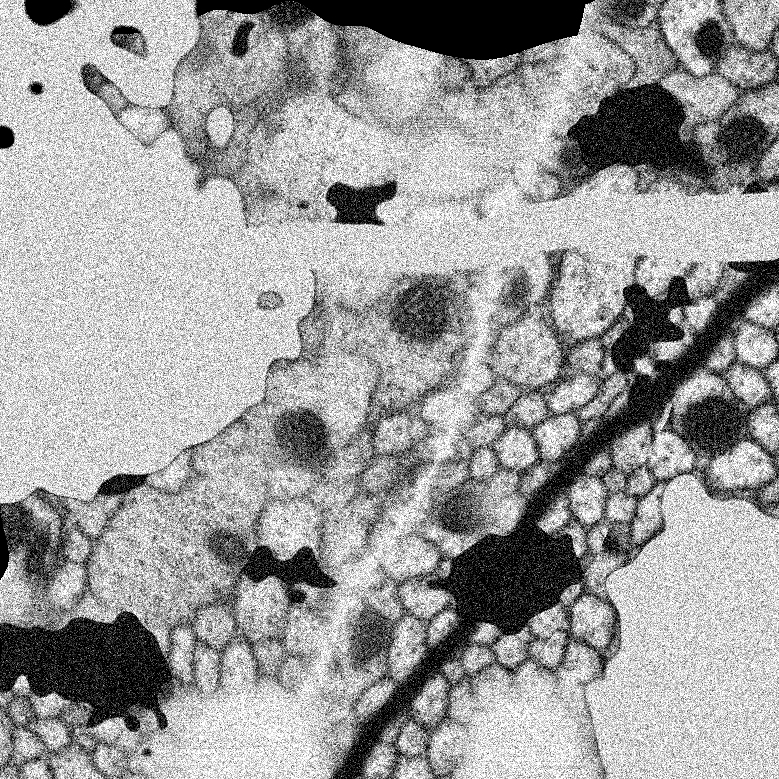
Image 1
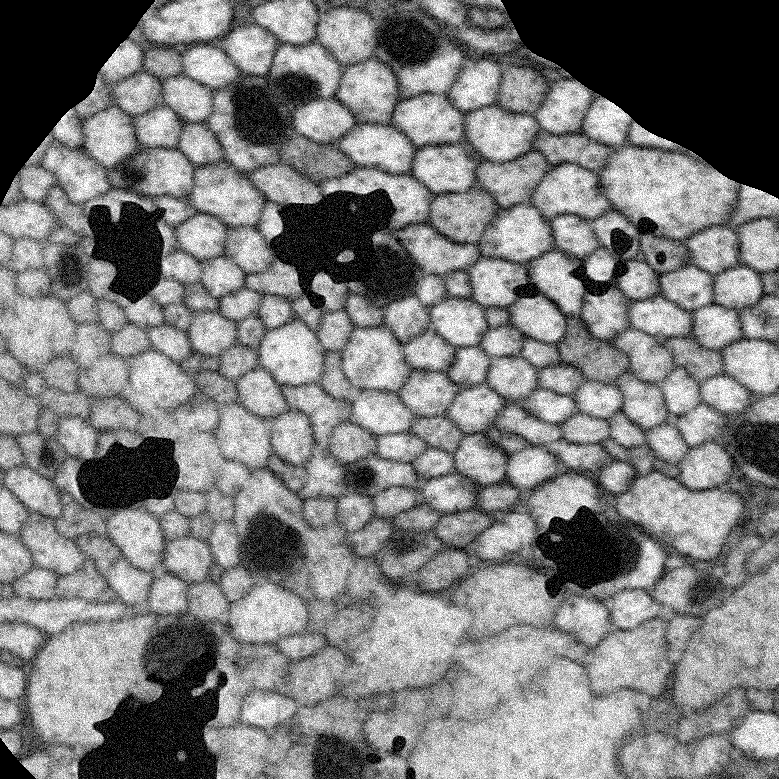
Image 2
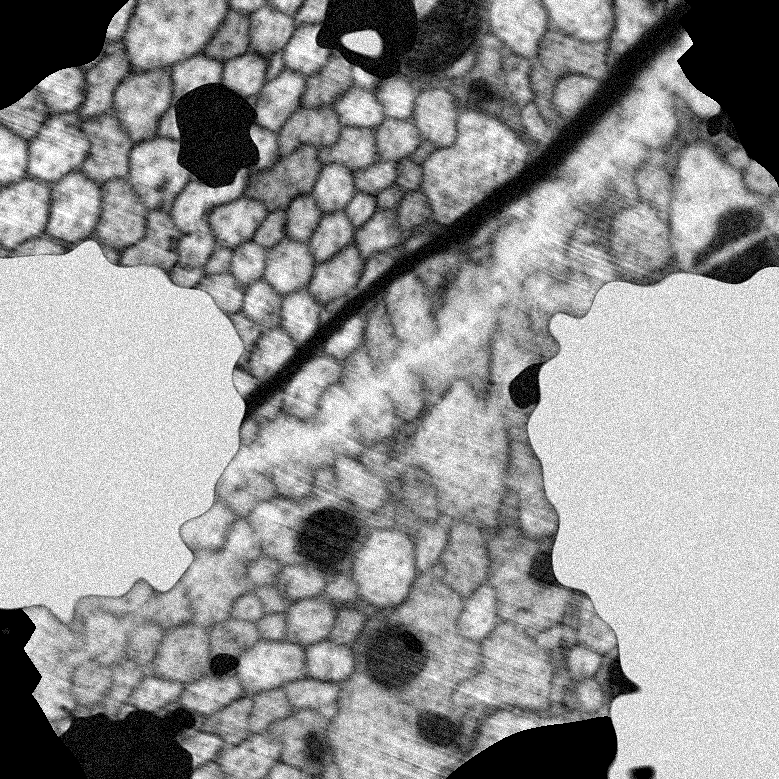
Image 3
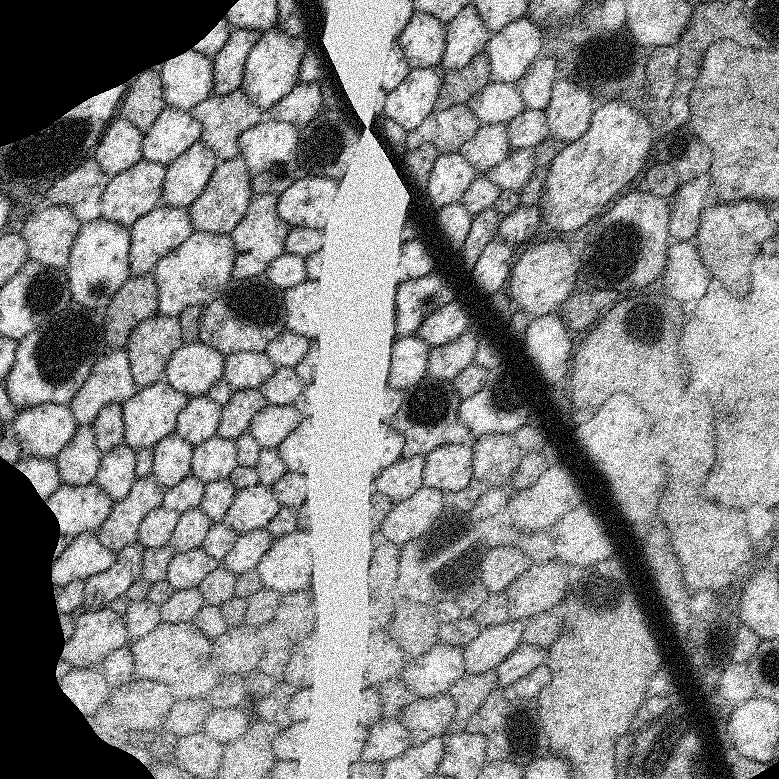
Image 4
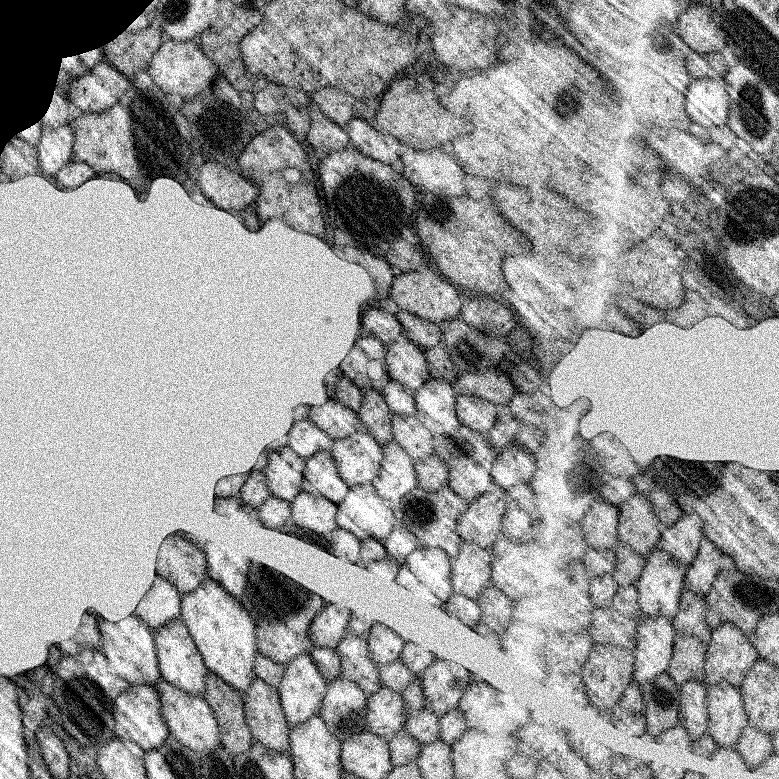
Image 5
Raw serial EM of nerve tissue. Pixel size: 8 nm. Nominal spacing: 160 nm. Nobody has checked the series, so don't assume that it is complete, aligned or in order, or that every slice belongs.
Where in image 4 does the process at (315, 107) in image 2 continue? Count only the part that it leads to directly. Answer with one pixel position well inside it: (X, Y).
(96, 264)

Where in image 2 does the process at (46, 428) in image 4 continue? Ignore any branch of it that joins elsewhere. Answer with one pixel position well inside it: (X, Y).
(192, 99)

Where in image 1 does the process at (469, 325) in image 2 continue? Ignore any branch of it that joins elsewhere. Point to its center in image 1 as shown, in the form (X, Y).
(589, 494)

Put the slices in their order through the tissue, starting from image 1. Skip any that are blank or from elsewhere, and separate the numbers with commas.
1, 4, 5, 3, 2

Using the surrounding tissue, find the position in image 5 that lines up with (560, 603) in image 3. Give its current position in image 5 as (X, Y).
(734, 301)

